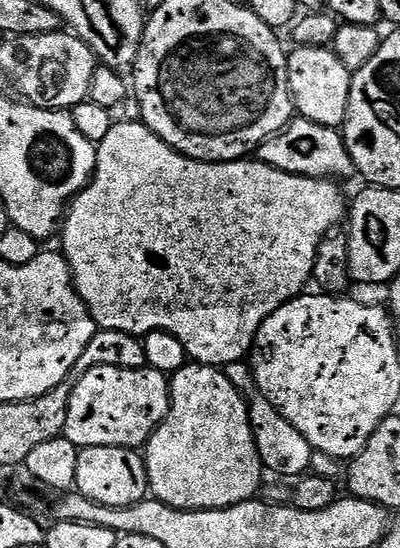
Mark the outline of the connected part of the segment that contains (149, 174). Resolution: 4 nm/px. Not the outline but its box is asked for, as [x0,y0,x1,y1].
[61,121,349,368]

